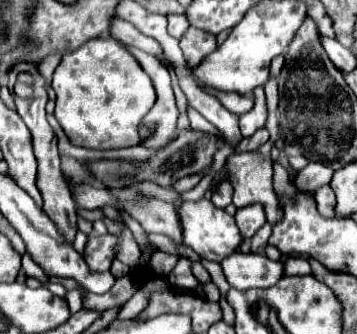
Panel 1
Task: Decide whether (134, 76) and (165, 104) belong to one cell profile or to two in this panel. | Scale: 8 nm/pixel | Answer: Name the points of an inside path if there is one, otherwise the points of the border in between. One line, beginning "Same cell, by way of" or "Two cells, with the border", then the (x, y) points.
Two cells, with the border (127, 47), (127, 50), (136, 58), (140, 67), (150, 76), (156, 92), (156, 102), (139, 126), (139, 134), (142, 136), (143, 144)

